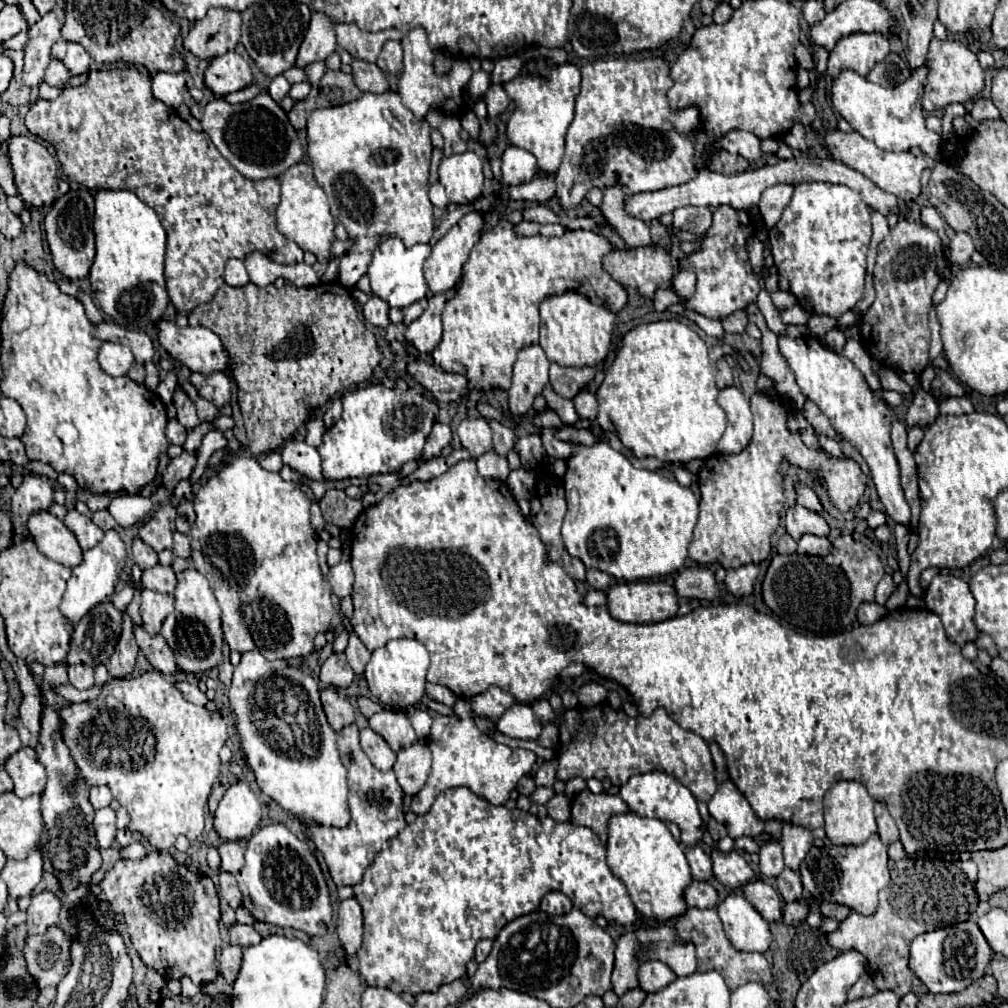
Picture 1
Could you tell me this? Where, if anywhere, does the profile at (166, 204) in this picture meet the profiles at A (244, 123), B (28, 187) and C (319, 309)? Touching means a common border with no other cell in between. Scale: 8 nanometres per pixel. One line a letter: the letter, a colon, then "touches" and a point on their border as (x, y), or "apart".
A: touches (231, 163)
B: touches (54, 157)
C: touches (207, 301)

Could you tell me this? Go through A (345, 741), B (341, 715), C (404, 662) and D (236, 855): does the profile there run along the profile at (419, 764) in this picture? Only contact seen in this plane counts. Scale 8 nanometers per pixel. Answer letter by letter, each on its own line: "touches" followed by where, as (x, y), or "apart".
A: touches (397, 782)
B: apart
C: apart
D: apart

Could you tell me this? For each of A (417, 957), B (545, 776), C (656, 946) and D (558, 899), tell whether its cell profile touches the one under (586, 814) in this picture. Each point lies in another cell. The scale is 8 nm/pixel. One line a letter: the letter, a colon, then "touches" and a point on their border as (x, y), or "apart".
A: touches (590, 828)
B: apart
C: apart
D: apart

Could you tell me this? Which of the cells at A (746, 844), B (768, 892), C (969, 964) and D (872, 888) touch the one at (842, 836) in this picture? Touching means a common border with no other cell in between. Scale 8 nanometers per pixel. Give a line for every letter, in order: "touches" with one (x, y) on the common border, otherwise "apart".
A: apart
B: apart
C: apart
D: touches (852, 843)

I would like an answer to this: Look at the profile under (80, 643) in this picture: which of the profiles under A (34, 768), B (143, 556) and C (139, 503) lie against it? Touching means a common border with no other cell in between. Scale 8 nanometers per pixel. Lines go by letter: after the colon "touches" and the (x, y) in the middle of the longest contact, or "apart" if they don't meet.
A: apart
B: apart
C: apart

